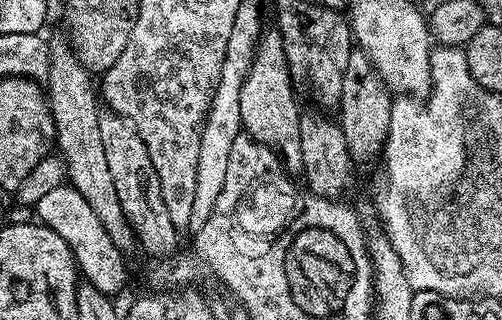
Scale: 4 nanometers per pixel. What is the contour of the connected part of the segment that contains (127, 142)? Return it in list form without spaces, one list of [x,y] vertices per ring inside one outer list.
[[[110,111],[100,112],[99,126],[101,144],[105,147],[105,160],[109,162],[109,171],[113,174],[113,187],[117,187],[117,199],[121,199],[121,207],[136,235],[138,248],[144,249],[151,259],[174,258],[180,252],[181,233],[169,215],[169,207],[165,207],[161,179],[153,167],[153,159],[137,127],[121,115]]]

